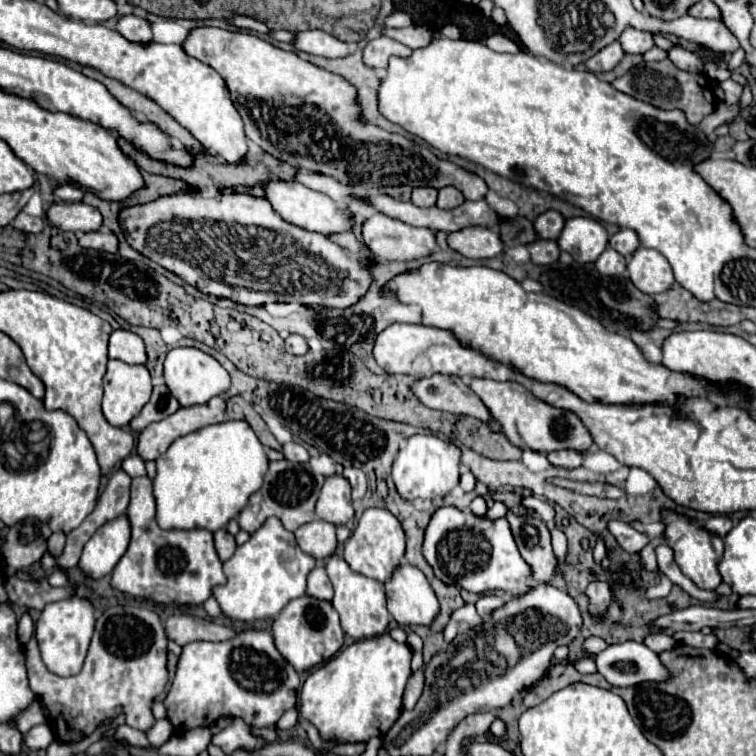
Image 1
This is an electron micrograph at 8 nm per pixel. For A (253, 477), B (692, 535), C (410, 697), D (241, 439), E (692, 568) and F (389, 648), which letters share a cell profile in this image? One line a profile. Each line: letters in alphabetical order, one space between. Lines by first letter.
A D
B E
C
F

